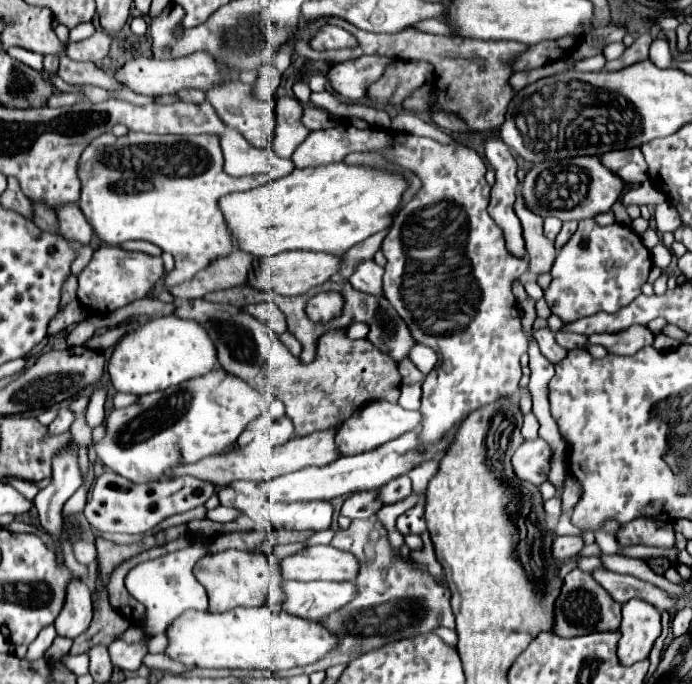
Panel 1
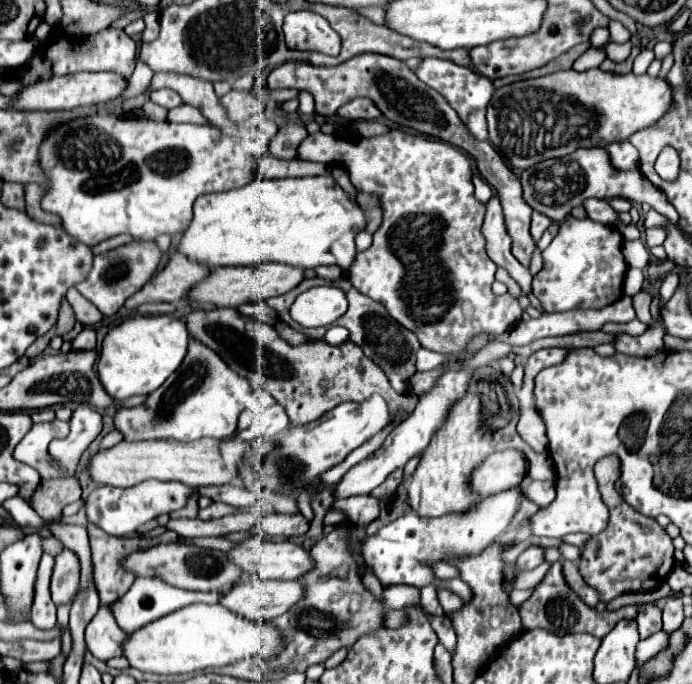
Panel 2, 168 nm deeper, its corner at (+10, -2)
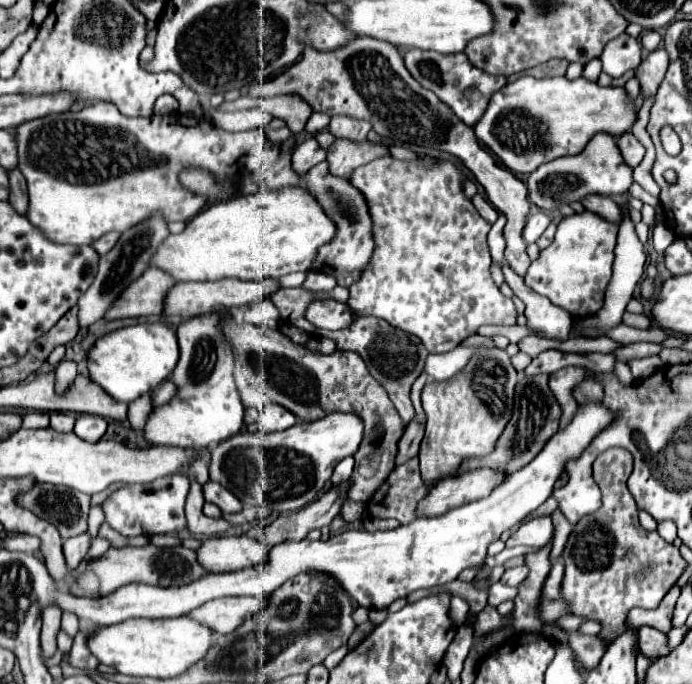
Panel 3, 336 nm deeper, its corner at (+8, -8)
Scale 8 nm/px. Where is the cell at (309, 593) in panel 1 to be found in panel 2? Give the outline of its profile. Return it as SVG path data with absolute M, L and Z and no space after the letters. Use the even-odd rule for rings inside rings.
M243 572L243 574L244 578L247 578L246 582L230 589L224 597L220 597L220 605L248 621L256 621L256 623L272 621L274 617L288 611L292 607L292 603L296 603L296 599L300 599L300 595L304 595L302 575L298 579L262 579L254 573Z

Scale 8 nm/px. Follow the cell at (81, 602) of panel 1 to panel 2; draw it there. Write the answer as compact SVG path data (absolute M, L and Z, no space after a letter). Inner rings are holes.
M62 549L56 555L56 565L52 573L52 601L56 605L62 605L72 599L80 583L80 561L78 555L70 549Z

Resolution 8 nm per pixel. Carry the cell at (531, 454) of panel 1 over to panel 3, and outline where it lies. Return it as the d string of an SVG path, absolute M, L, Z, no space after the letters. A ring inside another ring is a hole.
M478 467L466 471L454 479L444 479L436 485L420 503L418 503L418 517L436 517L444 515L446 511L478 501L492 493L494 487L502 485L510 477L500 469Z

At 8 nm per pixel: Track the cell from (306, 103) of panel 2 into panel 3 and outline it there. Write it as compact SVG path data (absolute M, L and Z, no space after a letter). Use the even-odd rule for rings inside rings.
M312 113L310 119L308 119L308 125L306 125L306 131L308 133L318 133L318 131L324 131L330 123L330 117L324 115L324 113Z

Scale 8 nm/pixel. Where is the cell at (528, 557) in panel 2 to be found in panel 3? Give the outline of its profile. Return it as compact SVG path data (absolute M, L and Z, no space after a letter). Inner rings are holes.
M526 565L506 569L506 571L504 571L504 575L502 575L502 579L500 579L500 583L504 583L504 585L512 585L512 587L518 587L518 585L526 579L526 573L528 573Z

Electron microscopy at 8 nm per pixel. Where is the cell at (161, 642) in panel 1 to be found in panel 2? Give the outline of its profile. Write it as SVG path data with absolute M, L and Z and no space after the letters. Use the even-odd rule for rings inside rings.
M104 605L98 609L98 613L94 615L94 619L88 623L84 631L84 641L88 651L102 661L122 655L124 639L126 639L126 633L116 625L110 609L106 609Z

